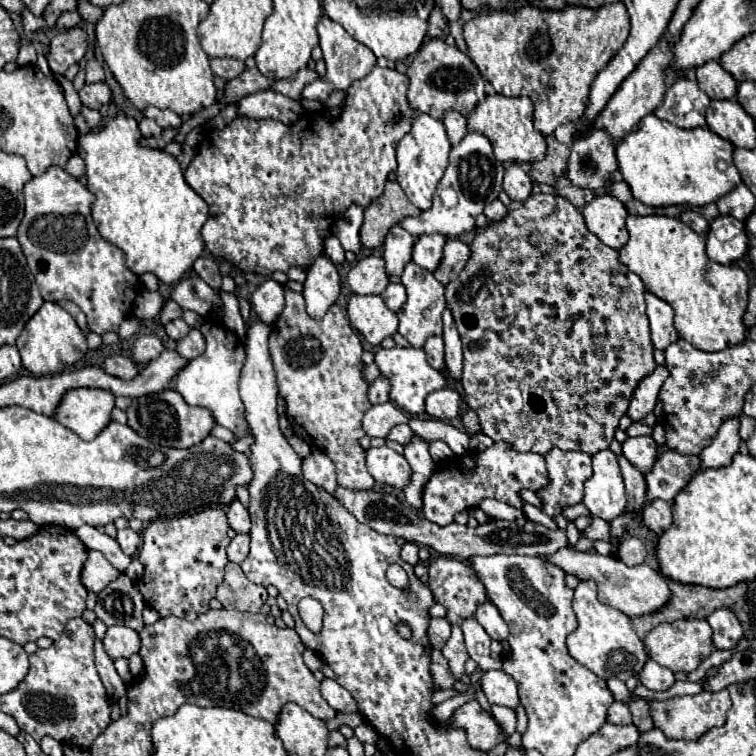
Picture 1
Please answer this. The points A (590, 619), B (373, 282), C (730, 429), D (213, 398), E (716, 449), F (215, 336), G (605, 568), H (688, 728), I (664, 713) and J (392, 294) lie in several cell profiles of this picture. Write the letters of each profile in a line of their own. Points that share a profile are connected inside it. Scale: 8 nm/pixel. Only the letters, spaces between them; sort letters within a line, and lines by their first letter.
A
B
C E
D F
G
H I
J

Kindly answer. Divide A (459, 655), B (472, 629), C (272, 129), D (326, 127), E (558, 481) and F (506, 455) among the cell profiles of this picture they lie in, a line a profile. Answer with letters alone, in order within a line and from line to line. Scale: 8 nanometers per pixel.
A
B
C D
E
F

